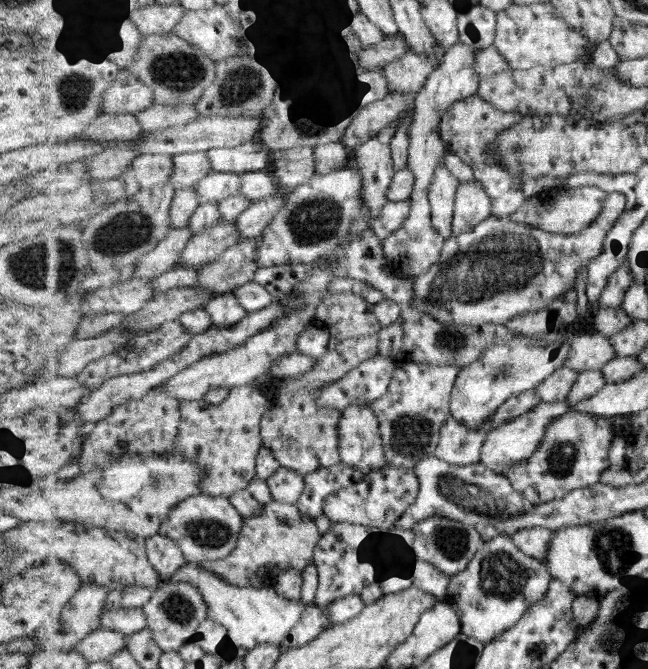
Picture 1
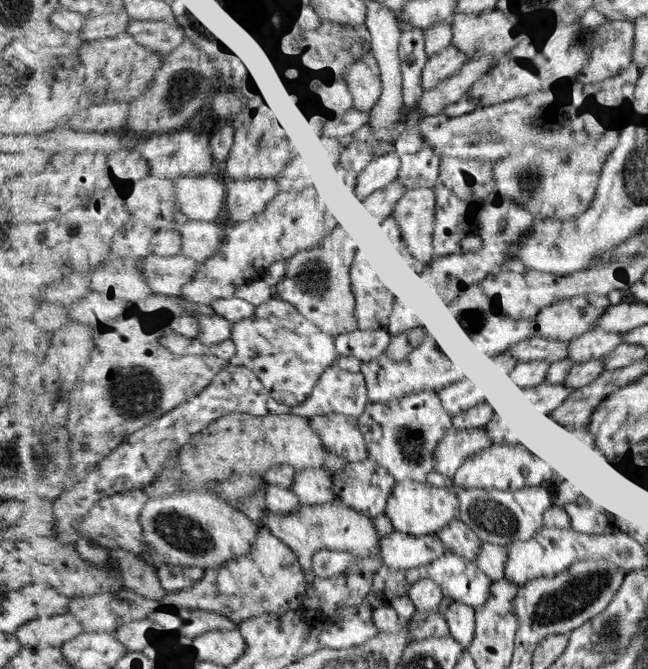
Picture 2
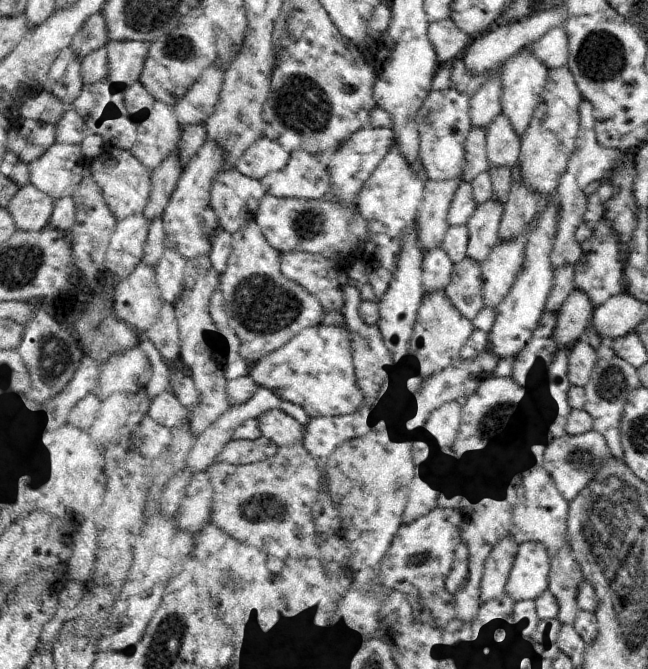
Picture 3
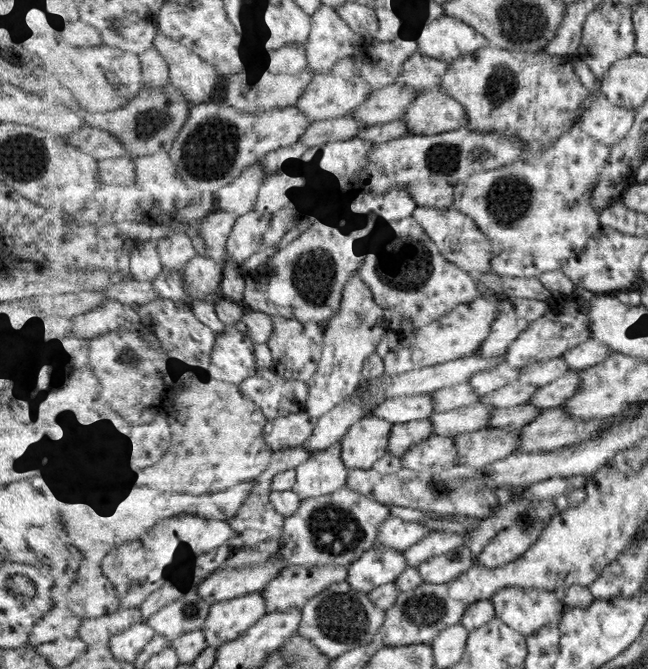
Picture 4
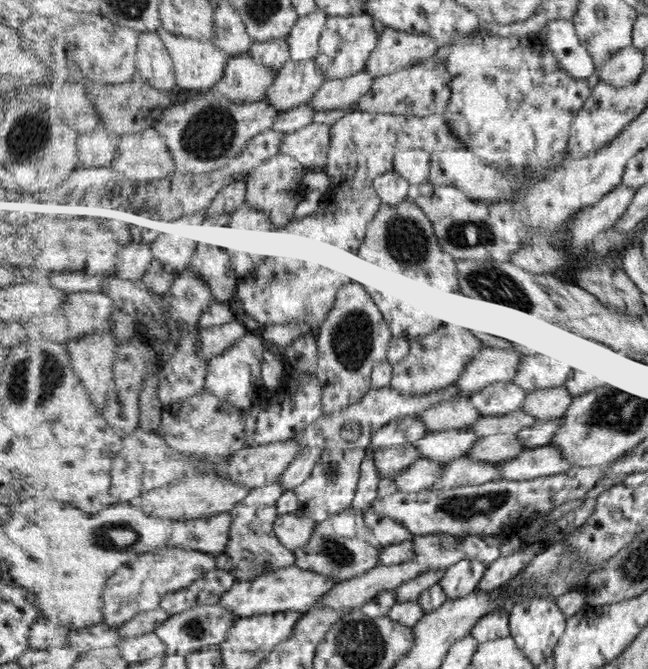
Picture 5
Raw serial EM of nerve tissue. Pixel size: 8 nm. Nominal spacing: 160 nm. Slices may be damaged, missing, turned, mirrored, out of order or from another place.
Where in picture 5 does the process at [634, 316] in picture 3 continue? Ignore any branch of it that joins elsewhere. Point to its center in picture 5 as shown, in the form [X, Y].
[538, 625]

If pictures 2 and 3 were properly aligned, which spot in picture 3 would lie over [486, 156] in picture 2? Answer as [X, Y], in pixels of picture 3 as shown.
[264, 124]

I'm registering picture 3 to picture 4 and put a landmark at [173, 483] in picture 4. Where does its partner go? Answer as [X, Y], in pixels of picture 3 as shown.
[371, 543]

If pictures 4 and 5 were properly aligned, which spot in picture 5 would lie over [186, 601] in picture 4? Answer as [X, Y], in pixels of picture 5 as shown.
[189, 621]

